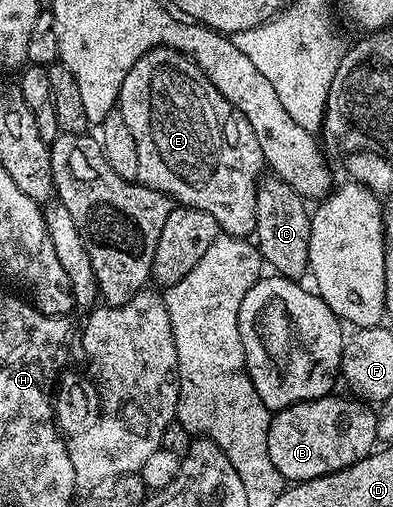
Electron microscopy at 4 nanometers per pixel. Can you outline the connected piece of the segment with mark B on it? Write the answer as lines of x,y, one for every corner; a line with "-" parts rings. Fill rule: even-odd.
335,397
298,402
272,413
267,433
269,460
273,460
273,468
277,468
288,483
309,481
338,470
348,470
376,449
376,411
354,397

